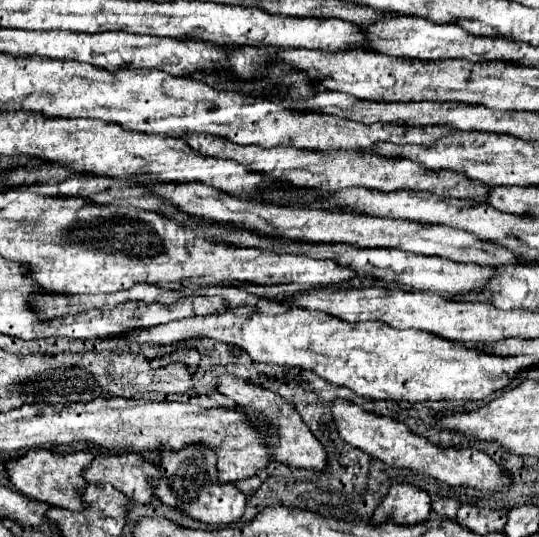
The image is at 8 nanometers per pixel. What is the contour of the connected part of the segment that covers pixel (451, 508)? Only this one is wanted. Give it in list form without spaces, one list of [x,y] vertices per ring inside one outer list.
[[[432,494],[432,510],[440,516],[448,516],[450,520],[456,518],[456,512],[460,508],[460,502],[456,498],[442,498],[438,494]]]

